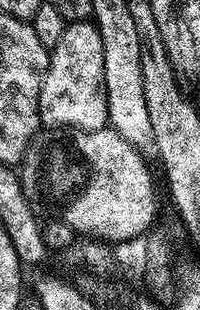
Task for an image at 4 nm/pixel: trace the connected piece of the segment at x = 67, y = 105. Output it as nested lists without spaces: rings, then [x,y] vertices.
[[[92,21],[69,22],[59,44],[49,56],[49,71],[39,92],[42,123],[57,128],[103,130],[109,121],[105,73],[103,72],[103,40]]]

